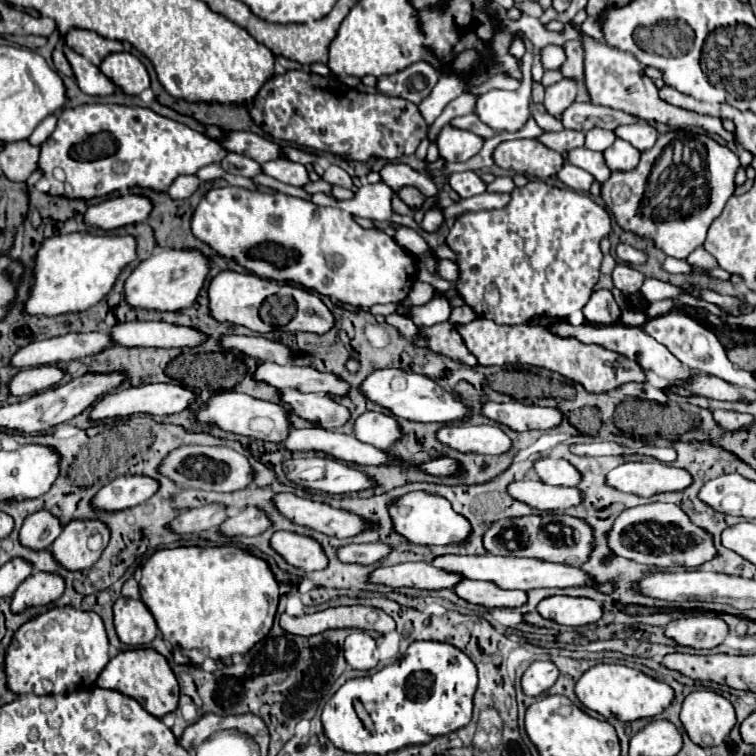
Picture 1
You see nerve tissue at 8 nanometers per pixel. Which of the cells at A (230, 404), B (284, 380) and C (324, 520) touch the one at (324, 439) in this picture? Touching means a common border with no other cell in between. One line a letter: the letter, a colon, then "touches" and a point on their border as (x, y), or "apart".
A: touches (286, 435)
B: apart
C: apart

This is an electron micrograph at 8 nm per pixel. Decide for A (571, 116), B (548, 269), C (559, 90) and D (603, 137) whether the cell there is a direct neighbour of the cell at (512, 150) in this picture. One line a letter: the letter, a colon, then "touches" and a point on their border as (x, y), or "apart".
A: apart
B: touches (540, 179)
C: apart
D: apart

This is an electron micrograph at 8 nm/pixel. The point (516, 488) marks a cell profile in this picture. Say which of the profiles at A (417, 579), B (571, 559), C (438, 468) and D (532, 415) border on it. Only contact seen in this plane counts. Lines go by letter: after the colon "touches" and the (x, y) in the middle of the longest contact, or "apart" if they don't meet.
A: apart
B: touches (554, 511)
C: apart
D: apart

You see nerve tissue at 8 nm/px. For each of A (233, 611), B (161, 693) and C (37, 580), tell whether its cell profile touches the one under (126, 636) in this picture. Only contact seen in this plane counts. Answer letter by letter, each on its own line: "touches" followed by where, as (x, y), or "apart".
A: touches (150, 614)
B: touches (139, 647)
C: apart

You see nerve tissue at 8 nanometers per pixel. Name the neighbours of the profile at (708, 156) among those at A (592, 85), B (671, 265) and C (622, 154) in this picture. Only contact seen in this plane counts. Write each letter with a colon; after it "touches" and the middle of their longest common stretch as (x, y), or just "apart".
A: touches (684, 128)
B: touches (676, 258)
C: touches (629, 170)

